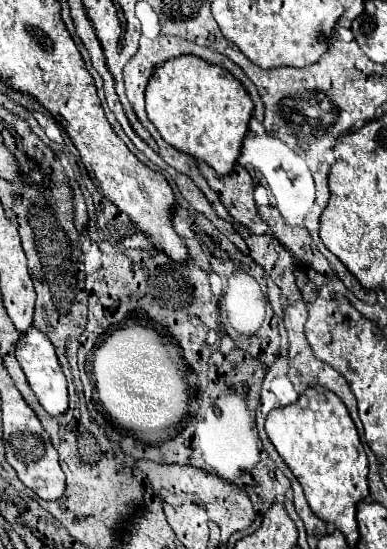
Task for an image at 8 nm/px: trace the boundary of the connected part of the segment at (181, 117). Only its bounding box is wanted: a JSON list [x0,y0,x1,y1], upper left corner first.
[145,56,253,174]

